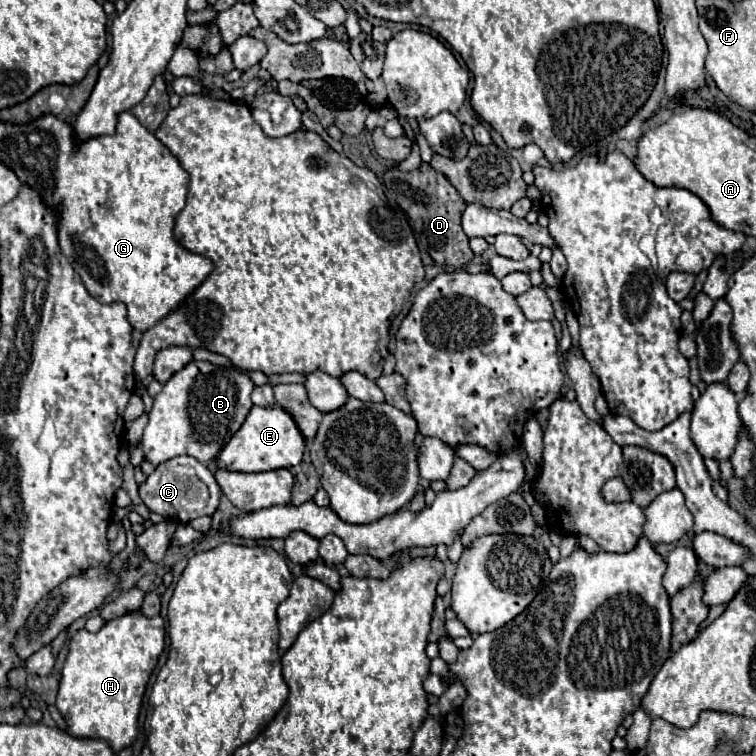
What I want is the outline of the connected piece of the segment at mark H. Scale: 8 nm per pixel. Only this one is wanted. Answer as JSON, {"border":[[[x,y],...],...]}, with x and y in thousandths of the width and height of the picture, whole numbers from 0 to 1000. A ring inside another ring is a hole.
{"border":[[[188,808],[148,819],[130,837],[106,832],[93,845],[93,864],[74,919],[74,938],[87,951],[90,970],[111,978],[138,978],[151,996],[172,988],[183,972],[185,930],[217,853],[217,819],[212,813],[193,816]]]}

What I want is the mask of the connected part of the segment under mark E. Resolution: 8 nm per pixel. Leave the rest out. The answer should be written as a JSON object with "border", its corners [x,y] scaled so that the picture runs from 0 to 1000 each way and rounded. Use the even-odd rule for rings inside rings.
{"border":[[[368,536],[360,538],[333,538],[331,549],[325,552],[323,562],[315,573],[304,581],[299,594],[288,602],[286,615],[302,623],[323,623],[323,626],[344,626],[344,623],[362,623],[362,620],[384,620],[392,618],[405,594],[405,581],[386,554],[386,549]]]}

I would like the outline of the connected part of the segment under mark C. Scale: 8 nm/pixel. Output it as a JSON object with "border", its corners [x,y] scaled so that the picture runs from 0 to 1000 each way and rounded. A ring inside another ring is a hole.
{"border":[[[243,602],[243,604],[230,604],[230,607],[220,610],[220,612],[209,615],[206,623],[185,644],[185,657],[188,657],[188,663],[190,663],[190,668],[196,673],[206,676],[217,687],[251,692],[254,687],[270,684],[270,681],[280,681],[288,673],[288,668],[291,668],[291,644],[288,644],[286,634],[283,634],[280,620],[270,618],[262,607]],[[265,642],[270,642],[275,647],[275,657],[265,655],[267,652]]]}

